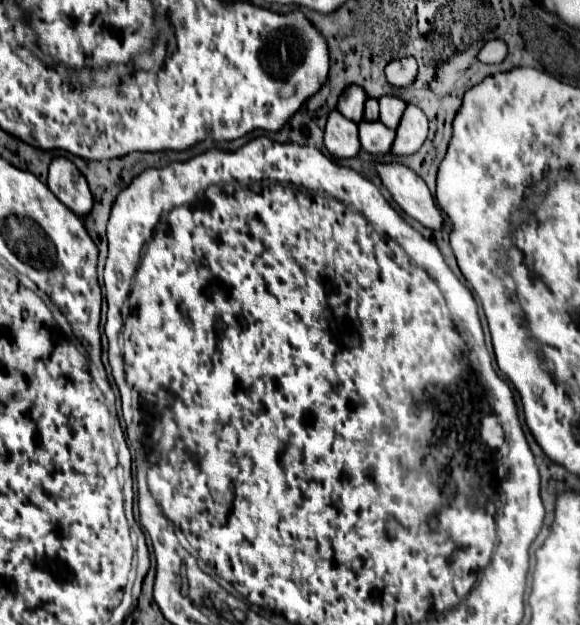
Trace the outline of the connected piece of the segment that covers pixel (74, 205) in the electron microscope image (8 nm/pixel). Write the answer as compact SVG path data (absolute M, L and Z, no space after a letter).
M55 158L49 166L49 190L77 216L87 216L93 208L85 176L67 158Z

